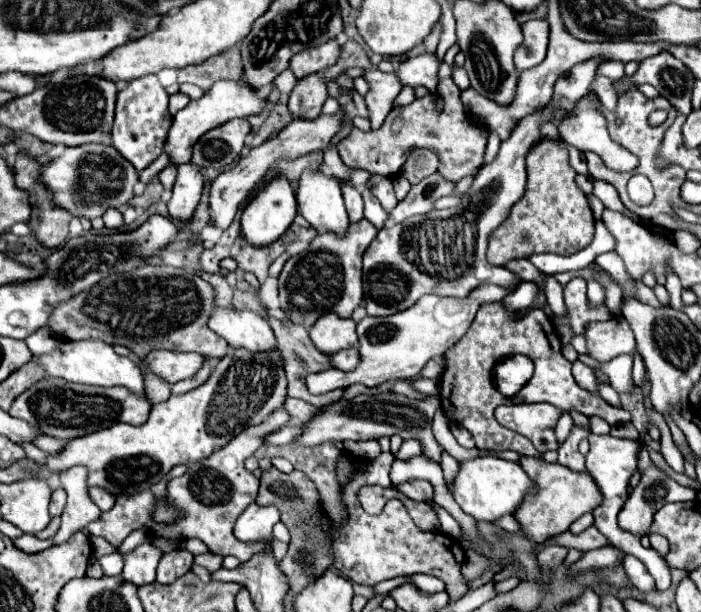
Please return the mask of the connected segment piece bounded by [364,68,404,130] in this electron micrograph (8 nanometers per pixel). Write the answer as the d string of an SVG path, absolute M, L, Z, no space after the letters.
M376 68L372 70L366 70L366 76L364 76L370 84L370 92L368 96L364 98L366 100L366 106L370 110L370 122L372 122L372 128L380 128L380 124L383 124L385 118L392 110L392 100L400 94L400 90L404 88L400 84L400 78L392 72L392 74L384 74Z

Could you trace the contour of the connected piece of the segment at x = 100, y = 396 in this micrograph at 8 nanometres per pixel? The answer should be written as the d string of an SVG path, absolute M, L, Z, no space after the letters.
M44 378L38 380L28 392L22 392L8 410L10 416L22 418L34 426L38 426L46 436L54 438L80 438L104 428L110 428L118 422L126 422L132 426L140 426L148 420L152 410L152 402L148 396L132 396L128 388L96 388L96 386L82 386L72 384L60 378Z

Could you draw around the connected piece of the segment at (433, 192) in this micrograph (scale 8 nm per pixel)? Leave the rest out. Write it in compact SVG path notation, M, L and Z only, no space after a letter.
M438 172L424 178L422 182L418 182L416 186L412 186L412 190L408 192L408 196L398 202L398 206L390 212L390 216L394 218L394 222L402 222L410 216L416 214L426 214L432 210L432 204L442 198L448 196L454 190L454 184L444 180Z

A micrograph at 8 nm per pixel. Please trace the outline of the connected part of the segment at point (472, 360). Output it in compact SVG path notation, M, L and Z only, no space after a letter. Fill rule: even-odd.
M500 302L484 304L478 310L470 330L464 334L464 338L454 348L450 348L446 352L444 358L446 358L446 370L444 370L444 378L442 378L444 390L440 392L442 410L452 422L464 426L474 436L478 450L498 450L498 452L516 450L522 456L542 458L542 452L538 452L528 438L506 430L504 426L500 426L494 420L494 410L500 404L548 402L558 408L566 408L566 410L570 408L570 410L582 412L584 416L598 416L598 418L606 420L610 426L631 421L628 410L608 404L598 392L588 392L574 382L572 372L570 372L572 364L562 356L560 338L556 336L554 324L544 314L543 309L534 309L526 316L514 320L512 312L506 312ZM514 354L530 356L536 370L534 370L534 376L530 378L530 382L524 386L524 390L520 390L516 396L508 398L494 388L492 368L502 358L508 358Z

